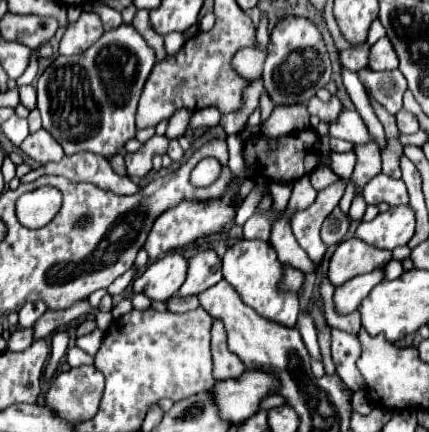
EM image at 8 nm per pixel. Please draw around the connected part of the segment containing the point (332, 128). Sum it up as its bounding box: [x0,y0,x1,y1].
[320,110,373,155]

